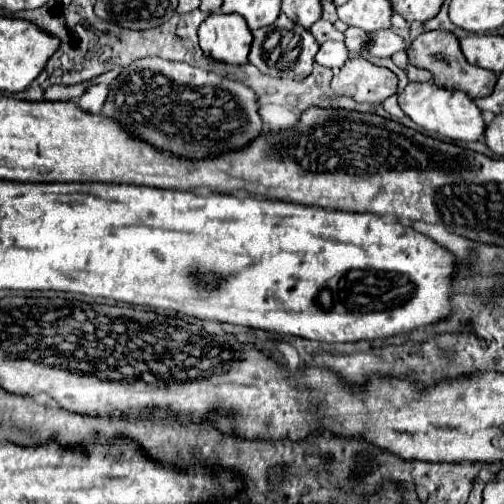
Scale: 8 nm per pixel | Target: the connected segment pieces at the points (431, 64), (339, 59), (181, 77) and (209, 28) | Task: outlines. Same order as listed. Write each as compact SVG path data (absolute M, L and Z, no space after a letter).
M447 30L423 32L421 36L417 36L411 42L411 46L407 48L407 56L409 56L409 62L415 68L425 68L425 70L429 70L433 74L435 86L451 88L451 90L461 90L461 92L465 92L471 98L481 98L481 96L487 96L487 94L493 92L497 76L493 72L489 72L489 70L483 70L483 68L473 66L473 64L467 64L465 56L461 52L457 36L447 32Z
M323 42L319 52L315 54L315 62L327 66L331 70L339 70L349 60L349 52L343 42Z
M141 58L123 68L121 74L109 84L109 96L103 102L101 114L117 120L133 138L151 144L159 152L189 160L205 160L241 150L259 138L265 126L257 110L257 94L249 86L221 78L207 70L199 70L185 62L167 62L163 58Z
M211 14L199 26L203 54L225 64L245 64L251 40L251 30L239 14Z

